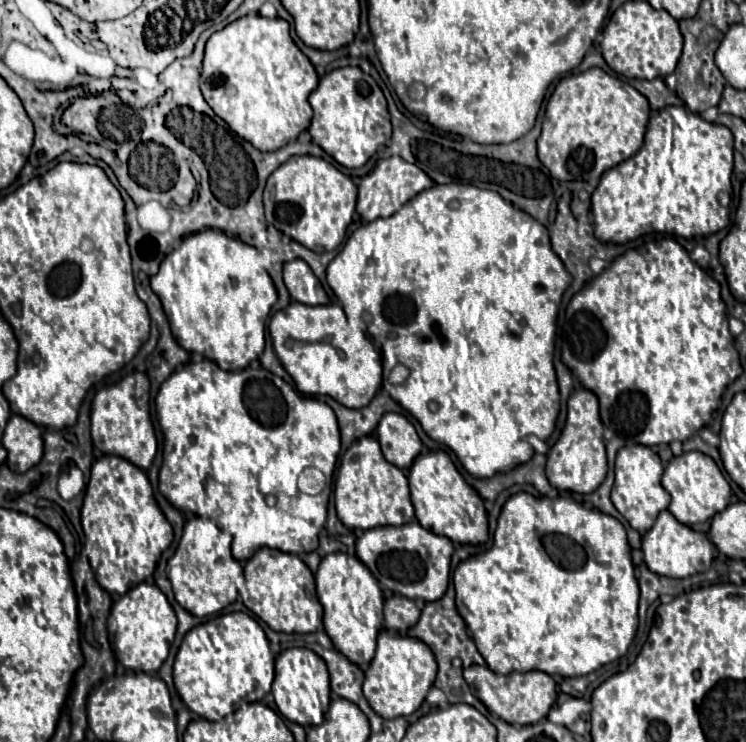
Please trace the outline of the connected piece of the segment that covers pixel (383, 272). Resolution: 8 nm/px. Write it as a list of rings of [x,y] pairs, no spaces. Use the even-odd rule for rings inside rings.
[[[458,183],[434,185],[422,191],[420,195],[416,195],[414,199],[410,199],[394,215],[358,227],[348,237],[342,251],[330,261],[326,273],[328,273],[328,285],[332,287],[334,295],[340,299],[346,315],[358,319],[364,325],[366,333],[382,353],[384,391],[388,391],[388,395],[396,403],[400,403],[412,417],[418,419],[418,423],[422,425],[422,429],[430,439],[450,447],[456,453],[462,467],[472,477],[494,477],[494,473],[502,473],[502,469],[514,469],[514,465],[522,465],[522,461],[530,461],[534,449],[522,441],[524,435],[534,433],[544,441],[552,435],[560,411],[560,393],[558,393],[556,373],[552,365],[556,315],[562,301],[562,293],[572,283],[572,277],[566,271],[560,257],[552,251],[548,231],[542,223],[534,221],[528,213],[522,213],[518,207],[504,201],[496,191],[478,189],[474,185],[458,185]],[[396,363],[402,363],[410,369],[410,375],[402,385],[388,383],[388,373]]]

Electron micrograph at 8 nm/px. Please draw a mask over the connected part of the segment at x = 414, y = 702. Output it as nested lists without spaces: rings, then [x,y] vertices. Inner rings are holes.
[[[382,631],[378,637],[376,657],[366,669],[364,697],[382,719],[408,717],[422,705],[428,689],[436,679],[436,669],[436,659],[428,645],[402,635],[390,637],[386,631]]]

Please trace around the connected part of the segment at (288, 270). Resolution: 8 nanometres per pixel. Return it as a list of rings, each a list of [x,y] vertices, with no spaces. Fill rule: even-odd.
[[[302,259],[288,261],[284,265],[284,283],[294,301],[302,301],[304,305],[326,305],[328,295],[322,289],[320,281],[312,273],[312,269]]]

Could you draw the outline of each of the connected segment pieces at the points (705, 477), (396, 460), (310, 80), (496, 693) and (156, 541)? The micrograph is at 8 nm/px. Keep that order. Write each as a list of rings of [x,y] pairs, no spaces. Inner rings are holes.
[[[690,451],[690,453],[682,453],[680,457],[674,457],[664,469],[662,487],[672,497],[668,511],[678,521],[682,521],[682,525],[690,525],[690,529],[700,533],[708,533],[712,517],[722,509],[726,509],[726,505],[730,503],[730,485],[724,479],[722,471],[708,455],[698,451]]]
[[[386,413],[380,419],[376,433],[386,461],[398,469],[410,469],[422,451],[422,441],[414,425],[404,415]]]
[[[258,13],[244,15],[234,23],[226,25],[222,31],[216,31],[206,43],[204,69],[200,79],[200,89],[206,103],[214,109],[218,117],[222,117],[228,127],[252,143],[258,151],[270,153],[284,147],[288,141],[296,139],[310,125],[312,109],[308,103],[308,95],[316,89],[318,75],[312,63],[304,57],[304,53],[294,45],[290,37],[290,27],[284,19],[266,19]]]
[[[472,665],[464,669],[464,679],[470,685],[472,693],[490,709],[510,725],[532,725],[544,719],[554,705],[558,693],[556,683],[550,675],[542,671],[528,671],[528,673],[510,673],[510,675],[496,675],[488,667]]]
[[[100,457],[92,465],[90,483],[83,494],[80,517],[85,535],[84,553],[100,587],[122,595],[152,577],[162,551],[174,539],[172,527],[154,501],[146,473],[122,457]]]

